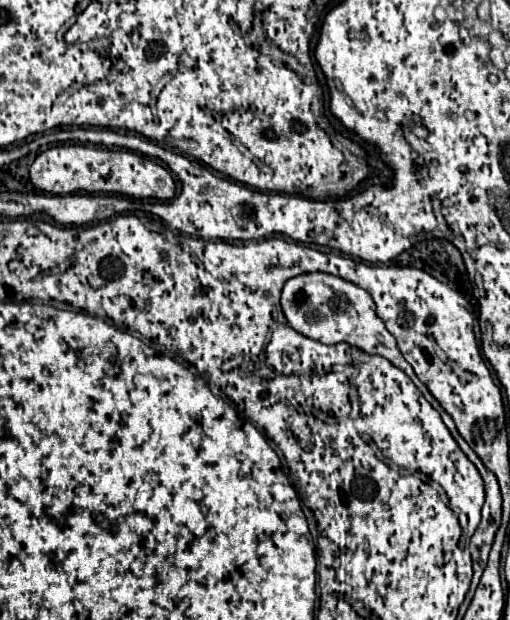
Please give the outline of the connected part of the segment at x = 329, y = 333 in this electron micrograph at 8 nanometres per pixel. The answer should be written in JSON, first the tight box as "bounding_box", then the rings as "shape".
{"bounding_box":[281,273,431,399],"shape":[[[303,273],[303,275],[297,275],[285,283],[283,295],[281,295],[281,307],[283,307],[283,313],[289,321],[289,325],[295,331],[299,331],[301,335],[321,341],[321,343],[327,343],[327,345],[349,343],[351,347],[357,347],[365,353],[381,355],[391,365],[405,371],[409,375],[409,379],[423,391],[423,395],[431,399],[427,387],[415,377],[411,365],[403,359],[393,335],[387,331],[383,319],[377,315],[373,297],[365,289],[357,287],[351,281],[335,277],[335,275]]]}

